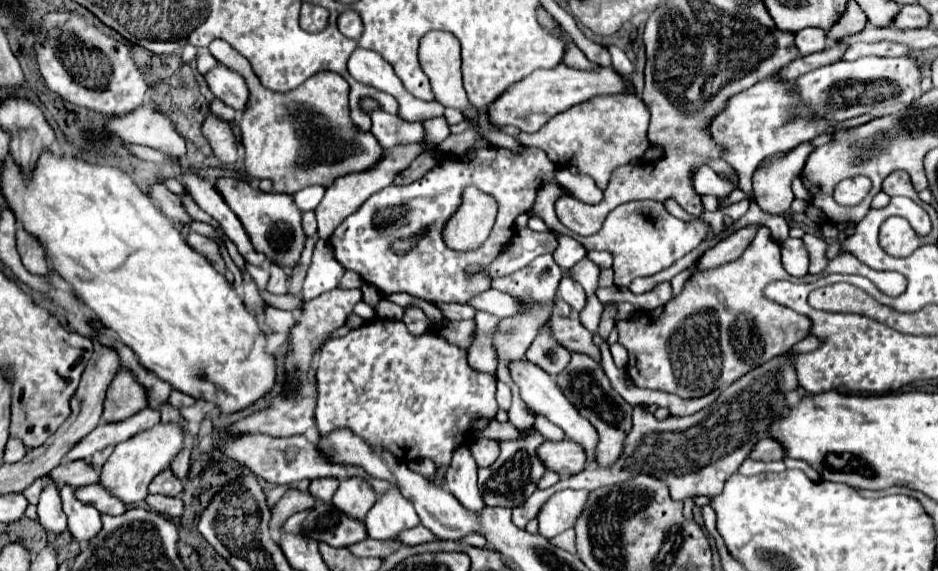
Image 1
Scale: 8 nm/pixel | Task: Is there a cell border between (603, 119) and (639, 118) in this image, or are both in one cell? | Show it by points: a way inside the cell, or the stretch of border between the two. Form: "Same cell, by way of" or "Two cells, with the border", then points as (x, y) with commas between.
Same cell, by way of (621, 113)

